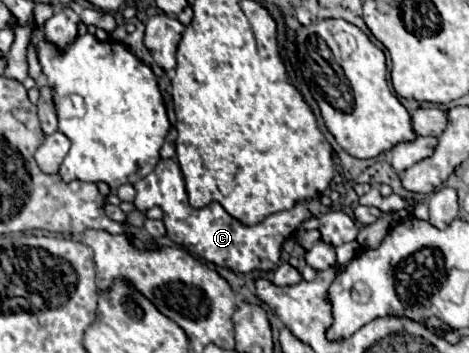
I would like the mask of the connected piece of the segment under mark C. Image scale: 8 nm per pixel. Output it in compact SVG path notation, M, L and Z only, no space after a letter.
M159 160L157 168L145 176L145 188L143 180L135 184L137 196L135 196L135 206L137 210L143 212L143 208L153 208L161 206L163 210L163 222L167 228L167 236L205 260L231 268L237 274L247 274L247 272L269 272L279 264L281 258L281 246L283 242L313 214L305 204L297 204L293 210L287 212L277 212L267 216L261 224L255 226L243 226L235 218L231 218L225 208L217 202L211 202L205 208L191 208L187 202L187 192L185 192L185 182L183 174L179 170L179 164L175 160Z

